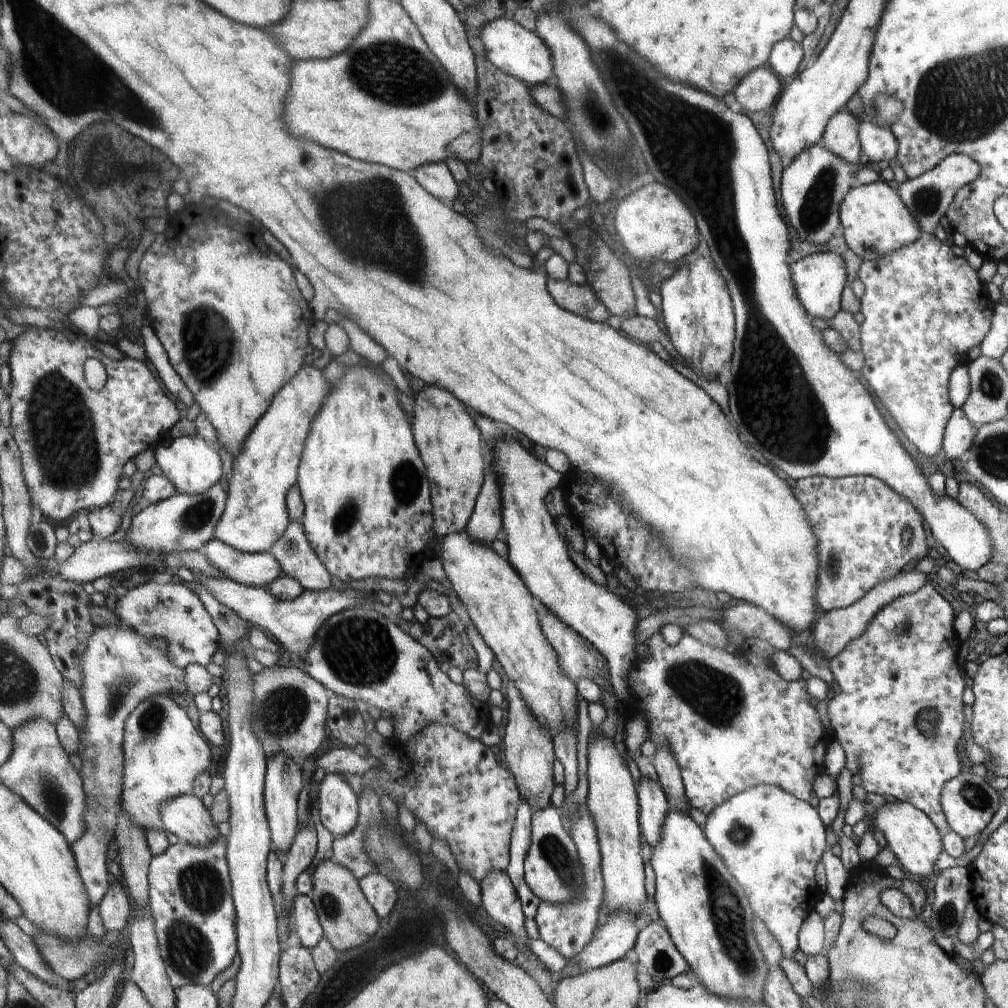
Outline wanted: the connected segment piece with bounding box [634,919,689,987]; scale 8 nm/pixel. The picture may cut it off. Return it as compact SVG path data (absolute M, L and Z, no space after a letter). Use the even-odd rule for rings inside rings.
M662 919L650 924L638 933L634 950L640 966L652 975L656 987L670 983L679 974L689 972L683 954L676 950L671 934Z

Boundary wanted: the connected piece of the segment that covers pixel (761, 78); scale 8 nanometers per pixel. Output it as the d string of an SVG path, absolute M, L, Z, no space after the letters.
M764 66L754 70L736 86L734 96L744 110L752 112L762 112L770 104L776 102L780 94L780 80Z

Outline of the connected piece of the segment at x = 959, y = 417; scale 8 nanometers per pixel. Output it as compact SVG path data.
M955 408L947 428L944 429L943 450L946 458L964 458L966 452L972 448L977 425L970 422L962 408Z

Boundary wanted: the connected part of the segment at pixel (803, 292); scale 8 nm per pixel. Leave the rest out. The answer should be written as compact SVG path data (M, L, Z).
M831 250L814 252L810 256L791 263L792 282L796 284L796 296L806 314L813 318L832 320L840 310L840 296L846 282L845 262L842 256Z

